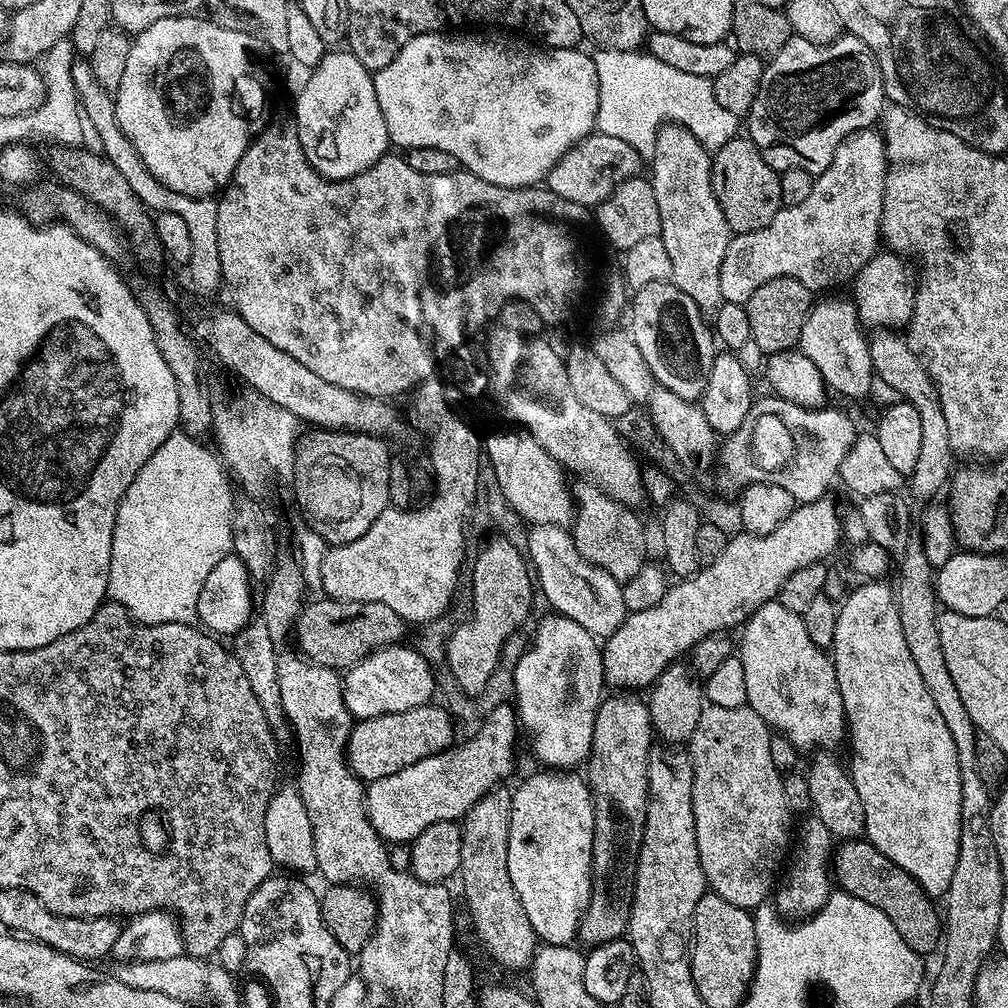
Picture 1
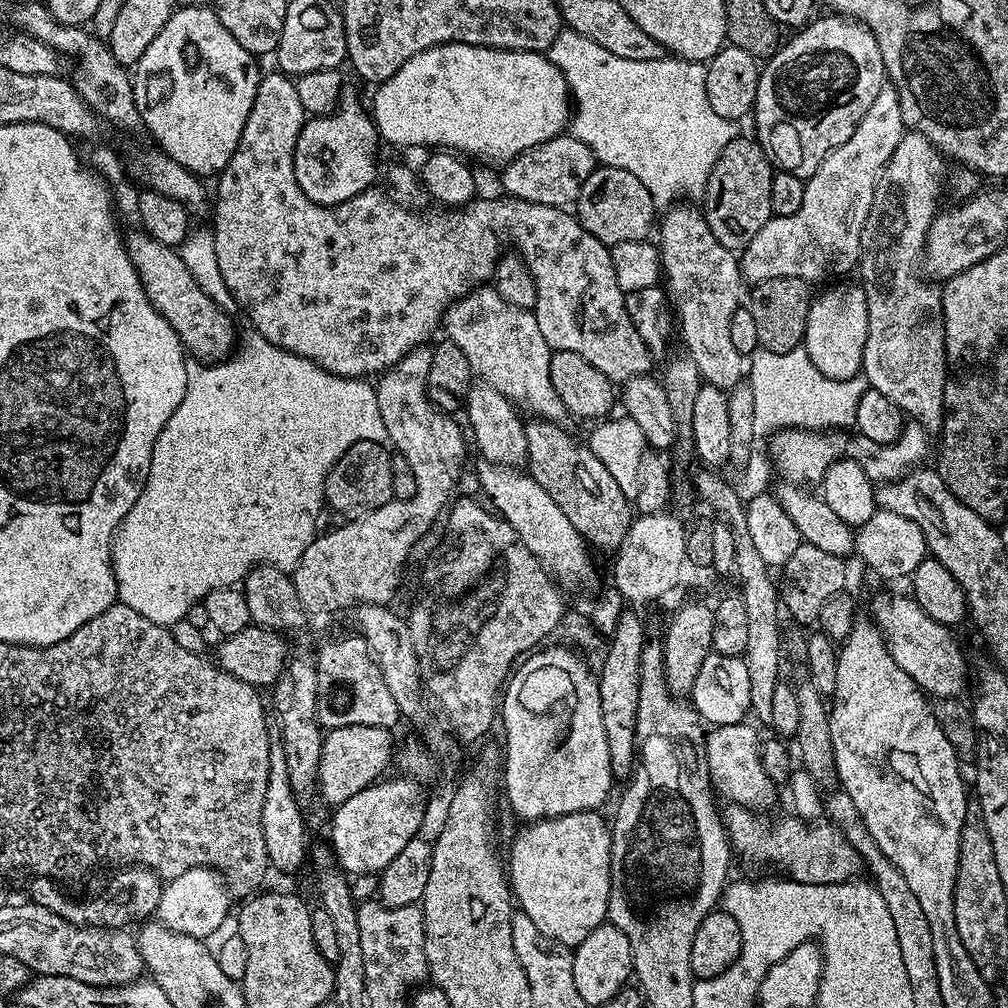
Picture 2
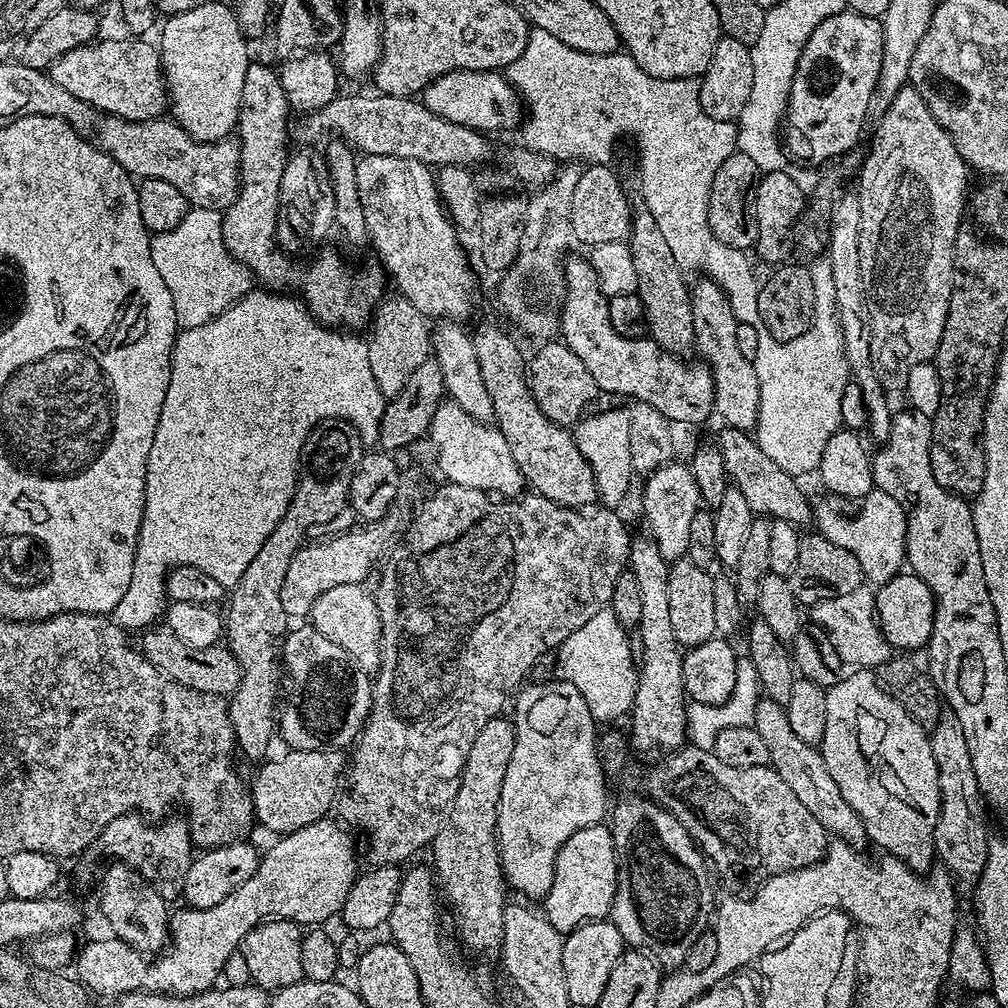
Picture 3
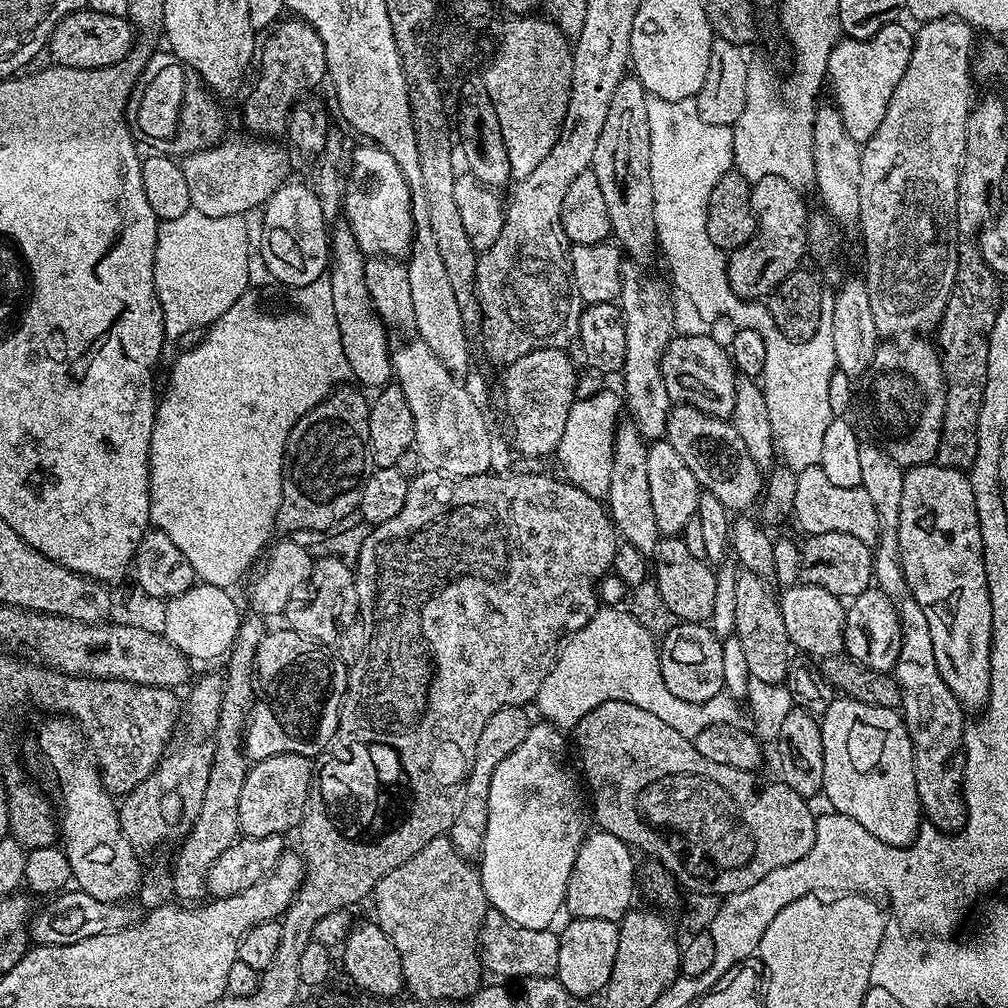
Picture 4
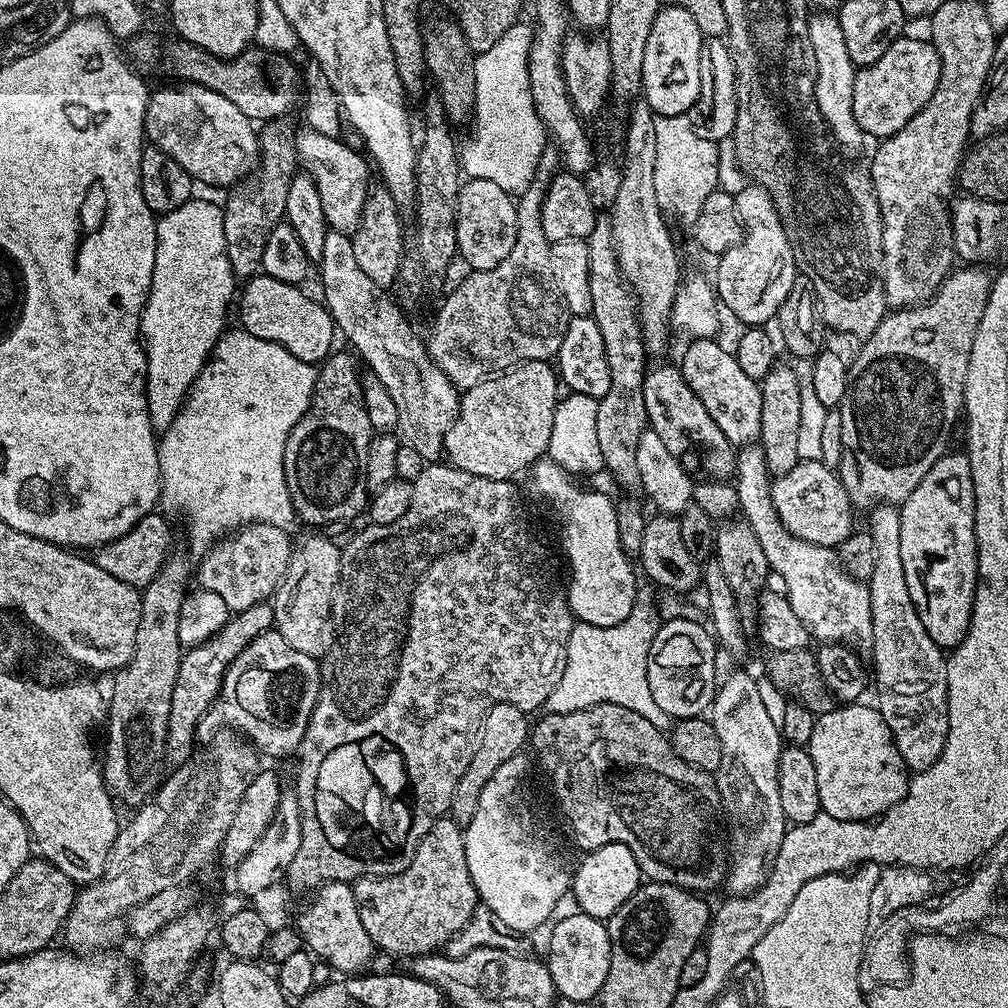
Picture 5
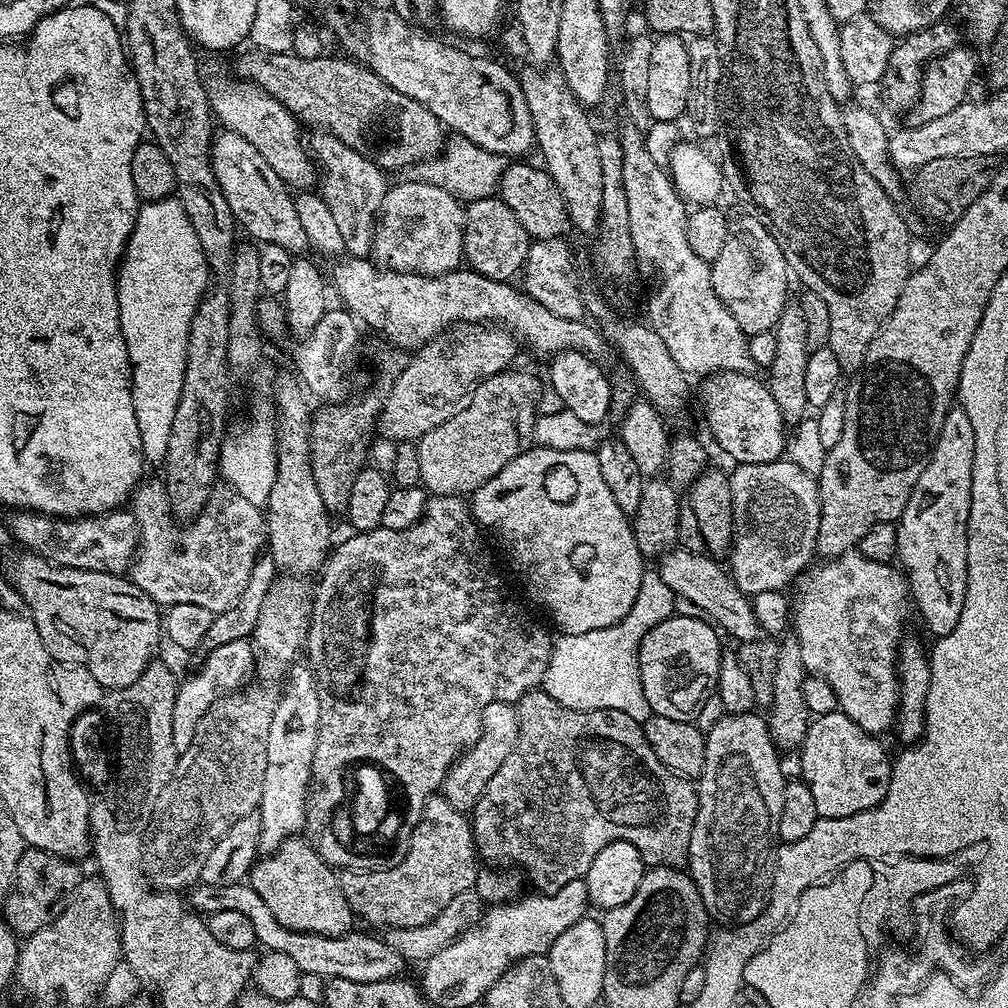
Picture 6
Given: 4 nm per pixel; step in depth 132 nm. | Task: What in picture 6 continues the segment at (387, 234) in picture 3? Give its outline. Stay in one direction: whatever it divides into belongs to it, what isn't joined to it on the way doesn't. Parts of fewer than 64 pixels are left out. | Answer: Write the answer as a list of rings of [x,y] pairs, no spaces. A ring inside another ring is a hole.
[[[208,76],[206,87],[208,90],[208,101],[212,104],[212,115],[217,121],[224,123],[223,127],[227,131],[236,134],[242,134],[242,138],[246,138],[246,142],[250,142],[250,146],[255,146],[258,154],[262,154],[262,158],[266,158],[266,163],[270,165],[270,170],[274,170],[274,174],[278,174],[278,178],[282,178],[284,183],[292,190],[312,190],[318,184],[318,169],[310,155],[309,149],[306,147],[305,141],[300,140],[301,125],[297,123],[291,112],[286,110],[286,106],[282,106],[282,102],[278,102],[270,94],[266,94],[257,84],[243,78],[233,78],[227,80],[224,76]]]

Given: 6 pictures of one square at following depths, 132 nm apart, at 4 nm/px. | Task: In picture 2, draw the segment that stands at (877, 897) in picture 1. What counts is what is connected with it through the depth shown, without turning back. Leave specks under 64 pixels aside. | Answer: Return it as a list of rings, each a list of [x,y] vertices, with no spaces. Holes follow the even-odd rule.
[[[739,806],[728,807],[726,814],[723,813],[722,822],[726,827],[730,839],[730,847],[737,857],[741,856],[746,863],[752,864],[757,860],[760,864],[769,864],[777,868],[777,873],[783,874],[789,880],[797,880],[799,884],[846,884],[849,883],[859,872],[865,871],[866,865],[861,860],[858,850],[846,842],[844,833],[831,822],[805,822],[795,814],[788,814],[781,818],[777,824],[771,824],[768,820],[755,820],[753,811]]]

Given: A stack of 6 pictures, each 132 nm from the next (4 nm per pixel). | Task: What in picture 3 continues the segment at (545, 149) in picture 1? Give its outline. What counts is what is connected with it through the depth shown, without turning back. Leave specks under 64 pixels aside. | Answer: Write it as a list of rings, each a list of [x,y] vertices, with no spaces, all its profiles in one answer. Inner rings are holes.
[[[499,71],[447,72],[425,88],[422,93],[422,103],[434,114],[446,118],[450,122],[458,122],[462,126],[475,128],[477,132],[493,134],[504,132],[507,128],[519,129],[522,124],[522,97],[507,75]]]

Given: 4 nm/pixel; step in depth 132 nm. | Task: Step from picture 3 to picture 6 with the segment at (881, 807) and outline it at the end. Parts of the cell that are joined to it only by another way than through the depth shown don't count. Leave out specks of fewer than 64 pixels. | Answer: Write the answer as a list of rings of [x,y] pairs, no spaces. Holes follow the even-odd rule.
[[[835,710],[817,715],[798,751],[802,760],[802,779],[814,794],[817,817],[846,818],[870,810],[886,798],[893,761],[871,732],[862,731],[846,713]]]

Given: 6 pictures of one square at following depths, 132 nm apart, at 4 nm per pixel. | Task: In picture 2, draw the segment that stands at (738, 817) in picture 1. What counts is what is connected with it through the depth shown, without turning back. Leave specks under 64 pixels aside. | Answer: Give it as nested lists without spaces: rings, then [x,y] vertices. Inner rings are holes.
[[[748,722],[713,727],[706,736],[706,758],[708,759],[708,778],[717,793],[720,792],[733,805],[758,810],[768,808],[776,800],[778,786],[766,774],[762,766],[760,749],[762,736],[759,736]]]

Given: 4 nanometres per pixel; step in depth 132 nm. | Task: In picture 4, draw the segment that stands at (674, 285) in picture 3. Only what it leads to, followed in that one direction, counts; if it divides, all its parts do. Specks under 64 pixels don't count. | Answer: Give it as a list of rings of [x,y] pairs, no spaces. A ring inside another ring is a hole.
[[[635,74],[625,75],[618,82],[618,90],[614,90],[614,98],[610,98],[610,110],[606,114],[602,134],[598,134],[598,146],[594,146],[590,169],[594,178],[598,178],[598,186],[606,201],[612,236],[618,241],[619,247],[636,260],[648,260],[658,252],[654,222],[654,182],[650,178],[649,99]]]

